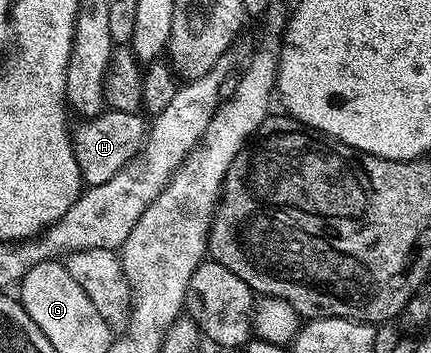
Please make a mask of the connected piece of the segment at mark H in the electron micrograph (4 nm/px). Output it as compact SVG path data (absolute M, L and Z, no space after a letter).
M106 109L97 117L86 118L78 123L77 127L72 127L71 137L75 160L86 187L105 184L111 180L140 153L147 137L147 122L140 113L128 114L122 110Z

